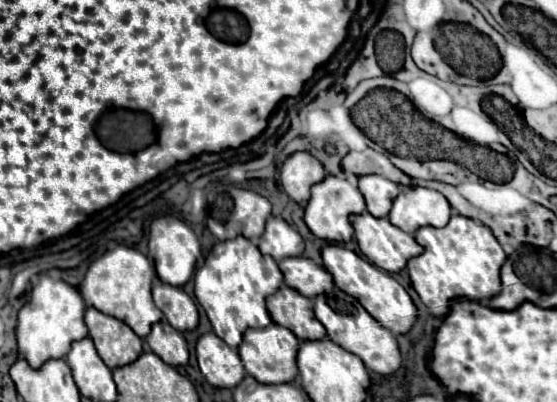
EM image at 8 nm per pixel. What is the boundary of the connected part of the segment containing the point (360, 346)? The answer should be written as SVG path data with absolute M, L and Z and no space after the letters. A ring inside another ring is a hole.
M334 288L330 294L320 294L314 298L314 312L316 312L316 318L328 330L328 338L338 346L342 346L344 350L360 356L368 370L378 374L392 374L400 368L402 356L400 356L394 334L384 326L380 326L380 322L374 320L356 298Z

